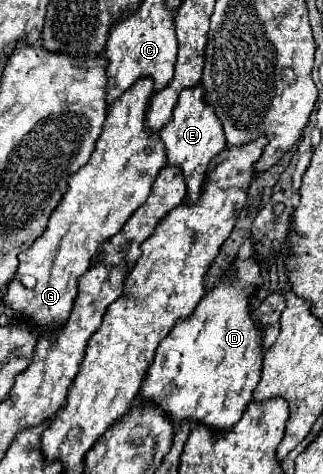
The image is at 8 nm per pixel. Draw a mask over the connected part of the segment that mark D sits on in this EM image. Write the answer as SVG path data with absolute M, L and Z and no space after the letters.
M234 258L232 260L234 274L224 274L222 286L214 286L212 290L206 290L204 298L198 302L196 310L178 322L172 332L158 344L156 358L146 374L146 380L142 384L140 396L144 400L156 402L172 420L190 420L192 424L202 422L216 430L228 430L232 428L244 414L244 408L252 400L254 386L260 380L260 368L262 368L262 342L260 342L260 324L256 324L250 314L250 300L256 294L258 286L262 284L262 268L258 260L246 258Z

